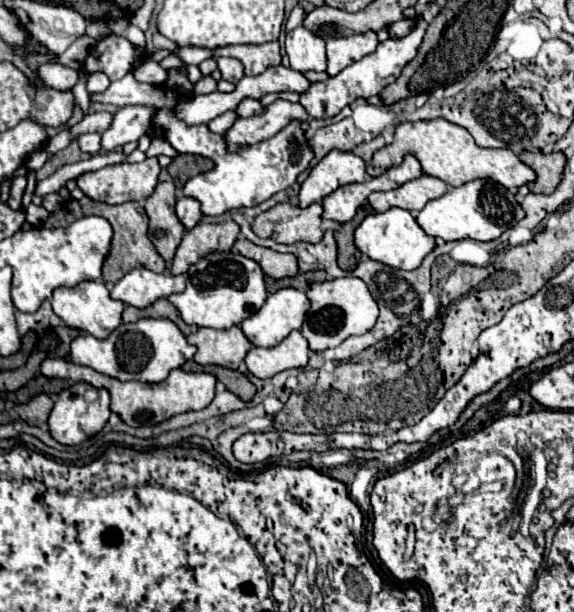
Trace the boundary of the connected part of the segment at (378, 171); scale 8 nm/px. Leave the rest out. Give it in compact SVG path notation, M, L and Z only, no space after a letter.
M442 117L428 119L428 121L416 121L416 123L404 121L396 125L394 141L374 153L372 163L368 165L368 175L372 177L382 175L386 169L400 165L402 157L408 153L420 161L426 175L438 177L450 187L458 187L472 179L488 177L510 189L510 187L522 187L536 179L536 173L528 165L524 165L510 149L506 147L504 149L482 149L474 143L472 135L464 127L450 123Z

